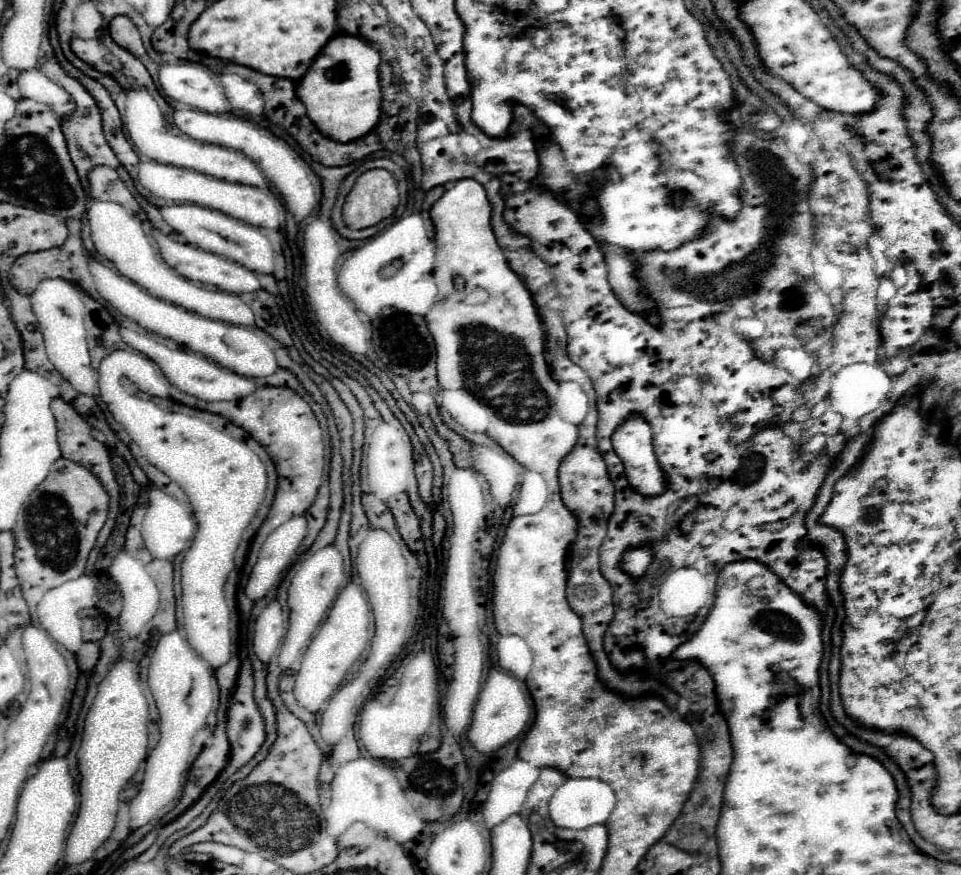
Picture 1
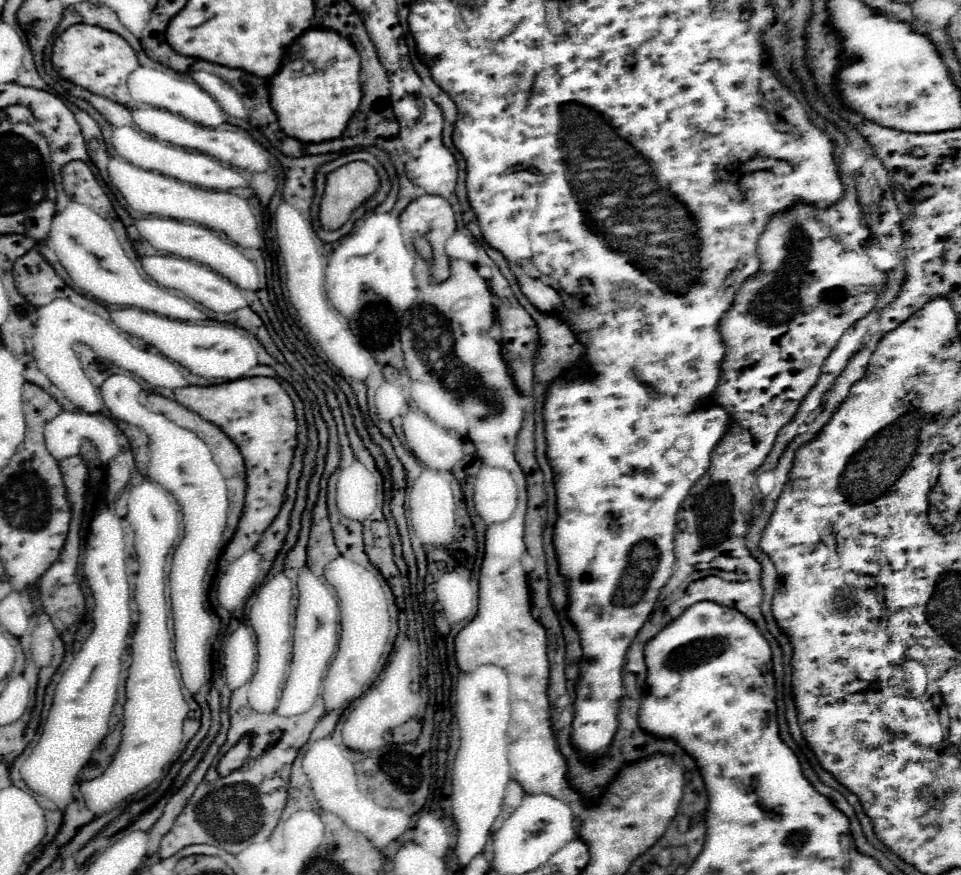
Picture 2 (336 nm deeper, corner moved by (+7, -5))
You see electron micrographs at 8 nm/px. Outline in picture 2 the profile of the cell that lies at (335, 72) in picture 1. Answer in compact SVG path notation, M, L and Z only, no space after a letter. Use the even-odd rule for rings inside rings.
M310 28L292 44L298 44L296 58L292 60L292 46L290 46L284 56L282 68L270 78L270 104L278 116L278 124L284 130L284 134L300 142L334 140L344 132L350 116L356 112L362 98L360 54L350 44L348 38L332 30ZM310 46L318 50L308 52ZM310 58L324 62L326 68L322 64L318 66L310 64L308 62Z

